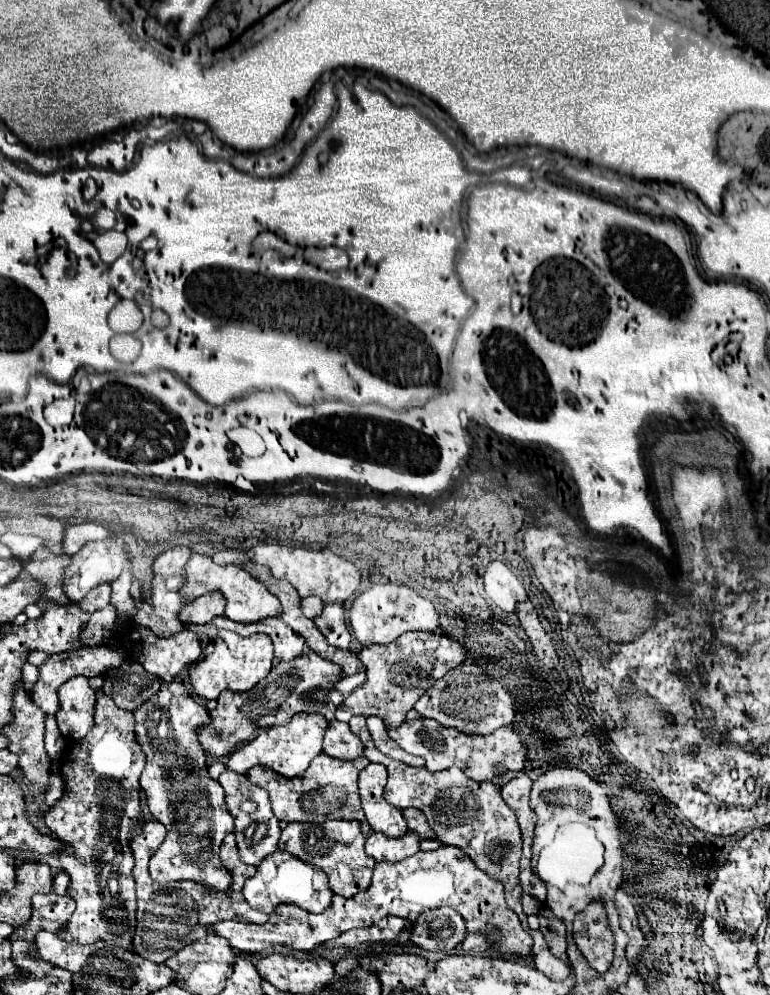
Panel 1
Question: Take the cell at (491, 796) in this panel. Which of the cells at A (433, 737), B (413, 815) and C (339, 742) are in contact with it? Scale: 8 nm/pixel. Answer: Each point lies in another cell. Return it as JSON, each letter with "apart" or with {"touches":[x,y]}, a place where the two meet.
{"A":{"touches":[464,774]},"B":{"touches":[424,816]},"C":{"touches":[357,736]}}

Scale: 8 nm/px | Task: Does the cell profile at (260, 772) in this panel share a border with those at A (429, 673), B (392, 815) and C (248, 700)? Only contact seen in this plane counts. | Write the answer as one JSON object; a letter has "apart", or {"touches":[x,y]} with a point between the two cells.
{"A":"apart","B":{"touches":[359,796]},"C":"apart"}

